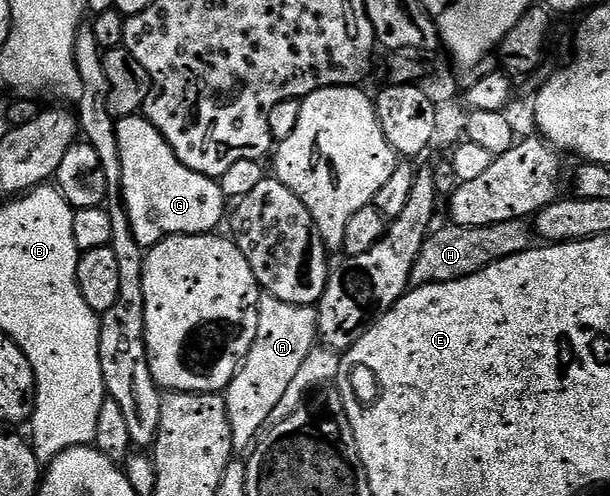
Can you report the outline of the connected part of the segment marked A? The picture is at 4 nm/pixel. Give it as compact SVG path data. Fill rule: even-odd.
M267 294L261 295L258 333L247 358L224 392L231 424L232 446L237 453L244 451L258 432L261 433L272 409L286 394L286 389L315 347L318 335L315 307L298 307Z

